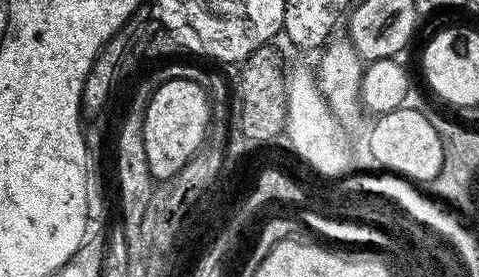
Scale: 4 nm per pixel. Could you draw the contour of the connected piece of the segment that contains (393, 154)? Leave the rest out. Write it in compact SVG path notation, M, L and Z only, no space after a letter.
M408 109L391 110L373 121L376 123L368 134L368 150L373 160L380 165L377 167L413 183L427 184L438 177L440 170L445 169L444 145L438 132L434 132L434 124L430 124L427 113L423 109Z

